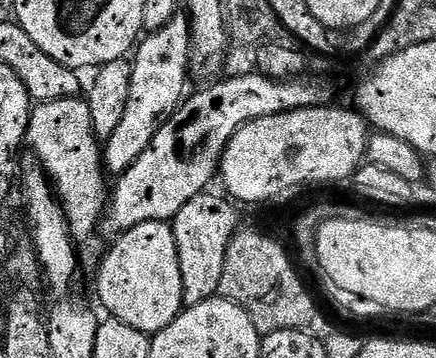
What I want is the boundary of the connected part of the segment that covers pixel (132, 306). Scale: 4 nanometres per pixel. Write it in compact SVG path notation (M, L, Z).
M171 222L137 224L114 239L115 247L99 266L99 298L110 317L121 320L142 334L154 336L169 328L184 309L181 267Z

